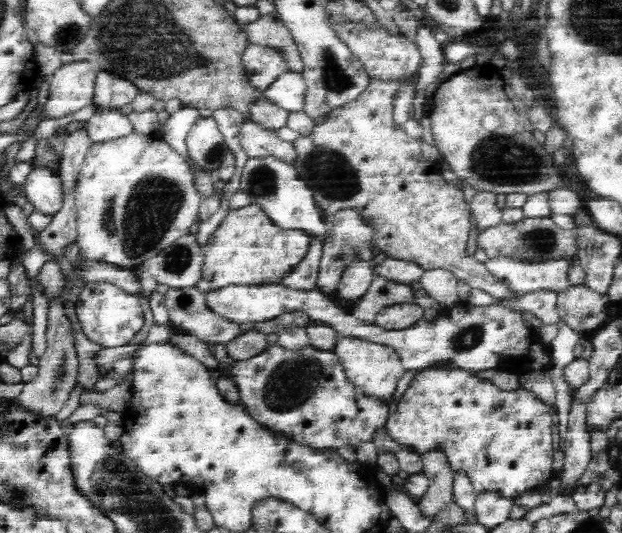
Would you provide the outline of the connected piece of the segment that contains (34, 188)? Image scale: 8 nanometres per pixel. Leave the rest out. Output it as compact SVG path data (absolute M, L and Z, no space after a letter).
M32 170L26 176L23 193L34 211L48 216L56 216L63 206L62 183L52 170Z

